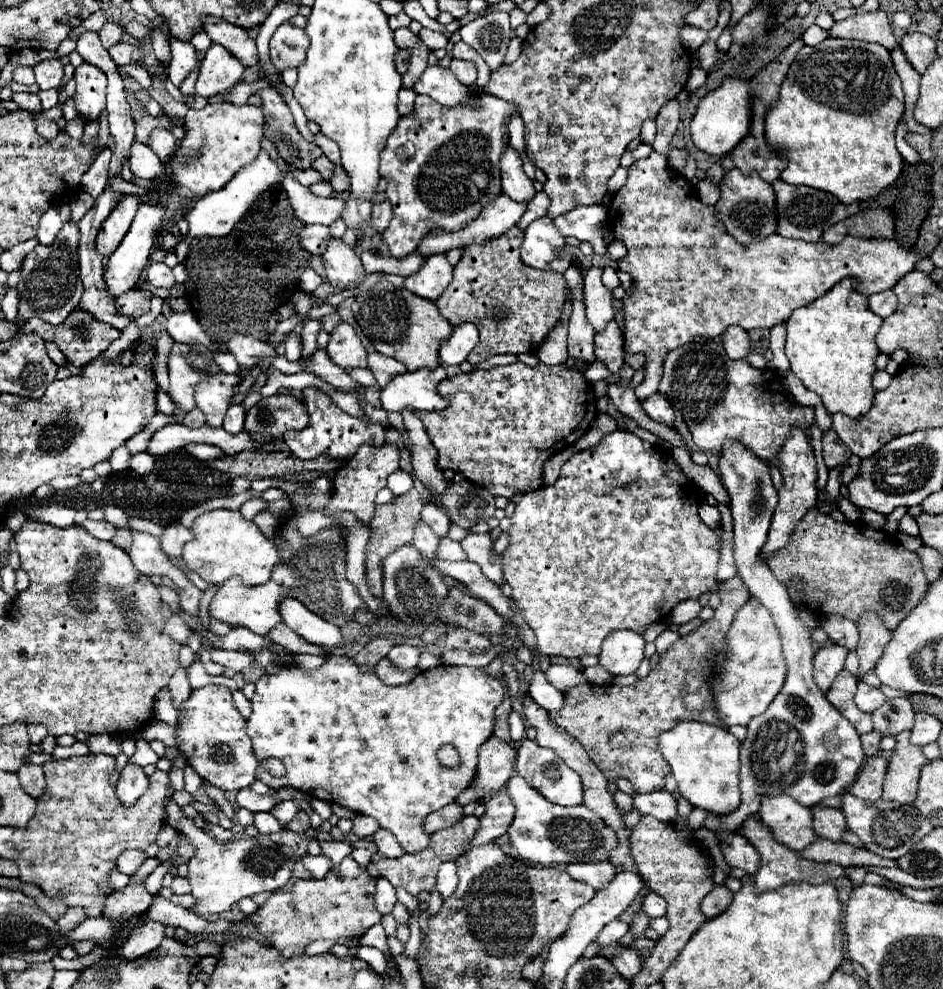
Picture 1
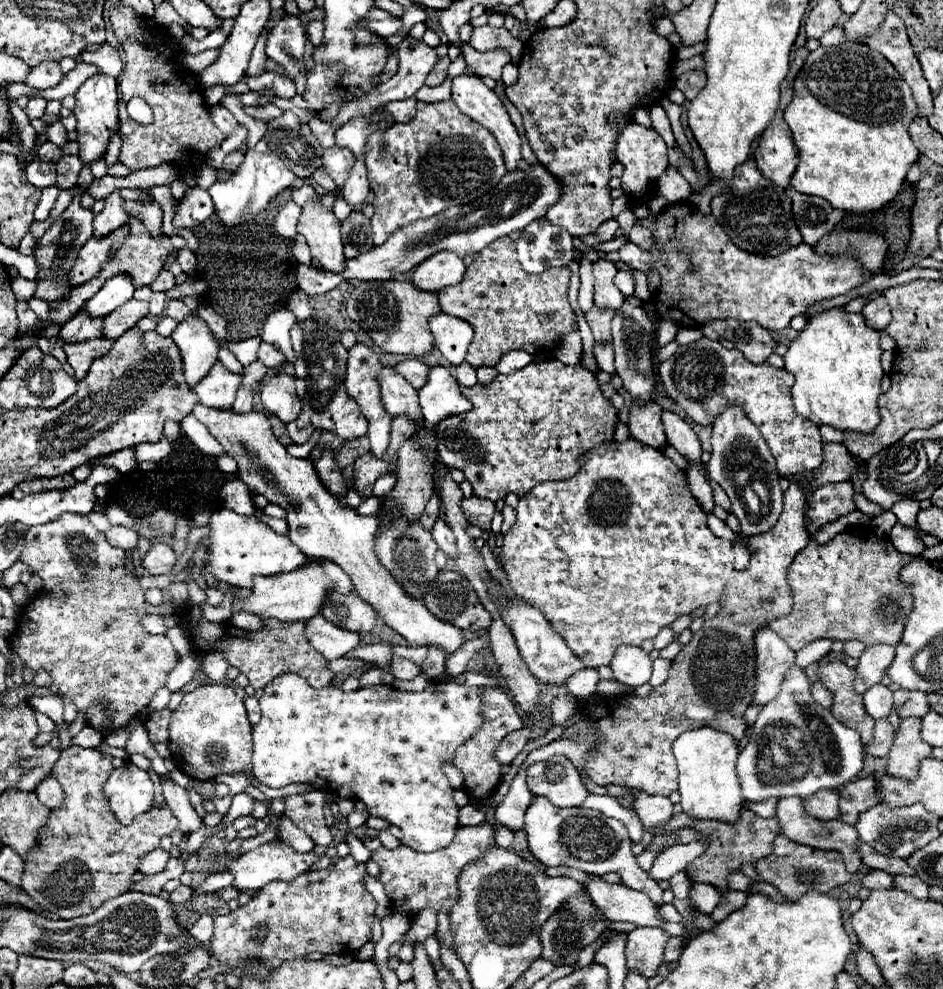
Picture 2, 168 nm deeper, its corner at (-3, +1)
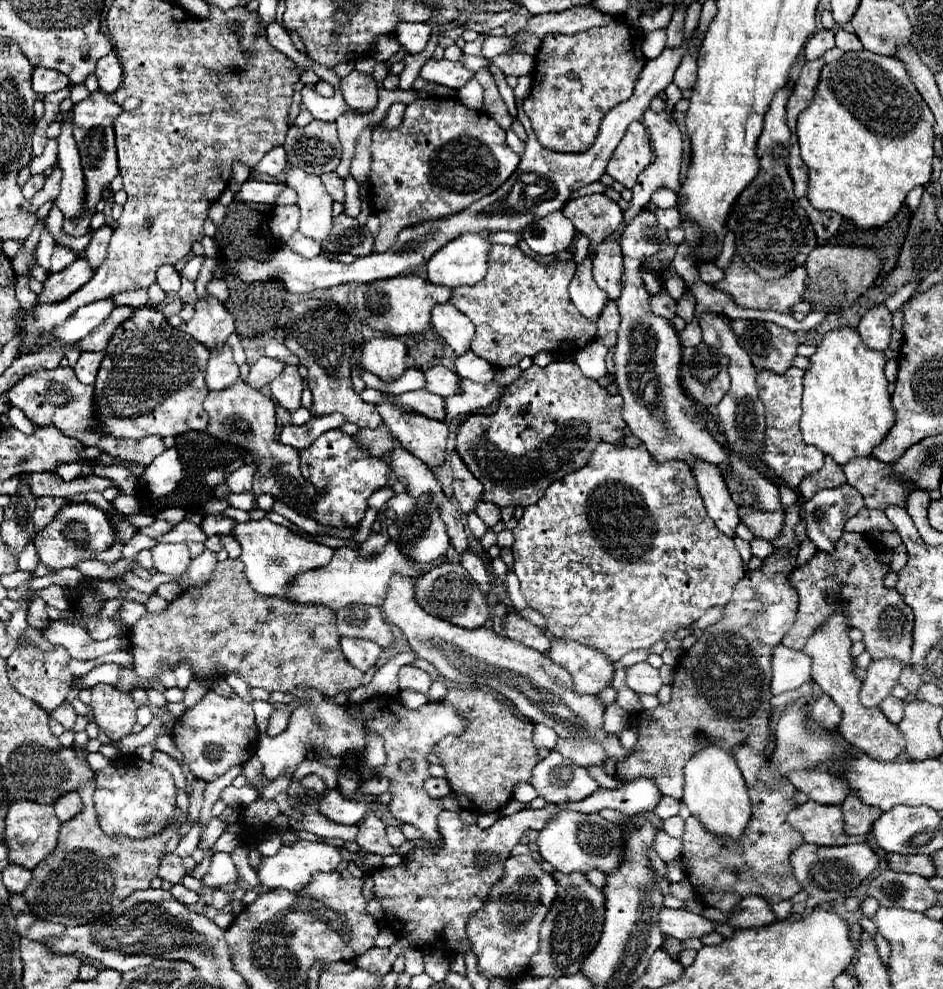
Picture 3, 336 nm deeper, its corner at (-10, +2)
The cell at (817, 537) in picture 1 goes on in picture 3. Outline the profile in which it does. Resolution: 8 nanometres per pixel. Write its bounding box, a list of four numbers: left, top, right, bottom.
[782,533,912,665]

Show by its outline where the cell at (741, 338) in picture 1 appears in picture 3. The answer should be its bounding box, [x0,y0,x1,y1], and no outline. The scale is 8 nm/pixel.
[730,319,800,373]

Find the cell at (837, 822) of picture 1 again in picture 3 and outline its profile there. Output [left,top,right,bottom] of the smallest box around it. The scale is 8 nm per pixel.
[790,771,848,805]

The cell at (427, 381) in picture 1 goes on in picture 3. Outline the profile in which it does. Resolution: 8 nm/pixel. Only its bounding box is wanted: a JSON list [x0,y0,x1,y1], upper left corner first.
[444,379,504,423]

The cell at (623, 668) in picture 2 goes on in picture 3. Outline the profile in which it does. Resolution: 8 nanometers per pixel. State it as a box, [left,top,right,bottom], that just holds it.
[626,661,662,695]

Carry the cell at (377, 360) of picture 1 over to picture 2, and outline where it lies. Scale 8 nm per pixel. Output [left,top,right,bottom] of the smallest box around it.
[393,358,429,388]

